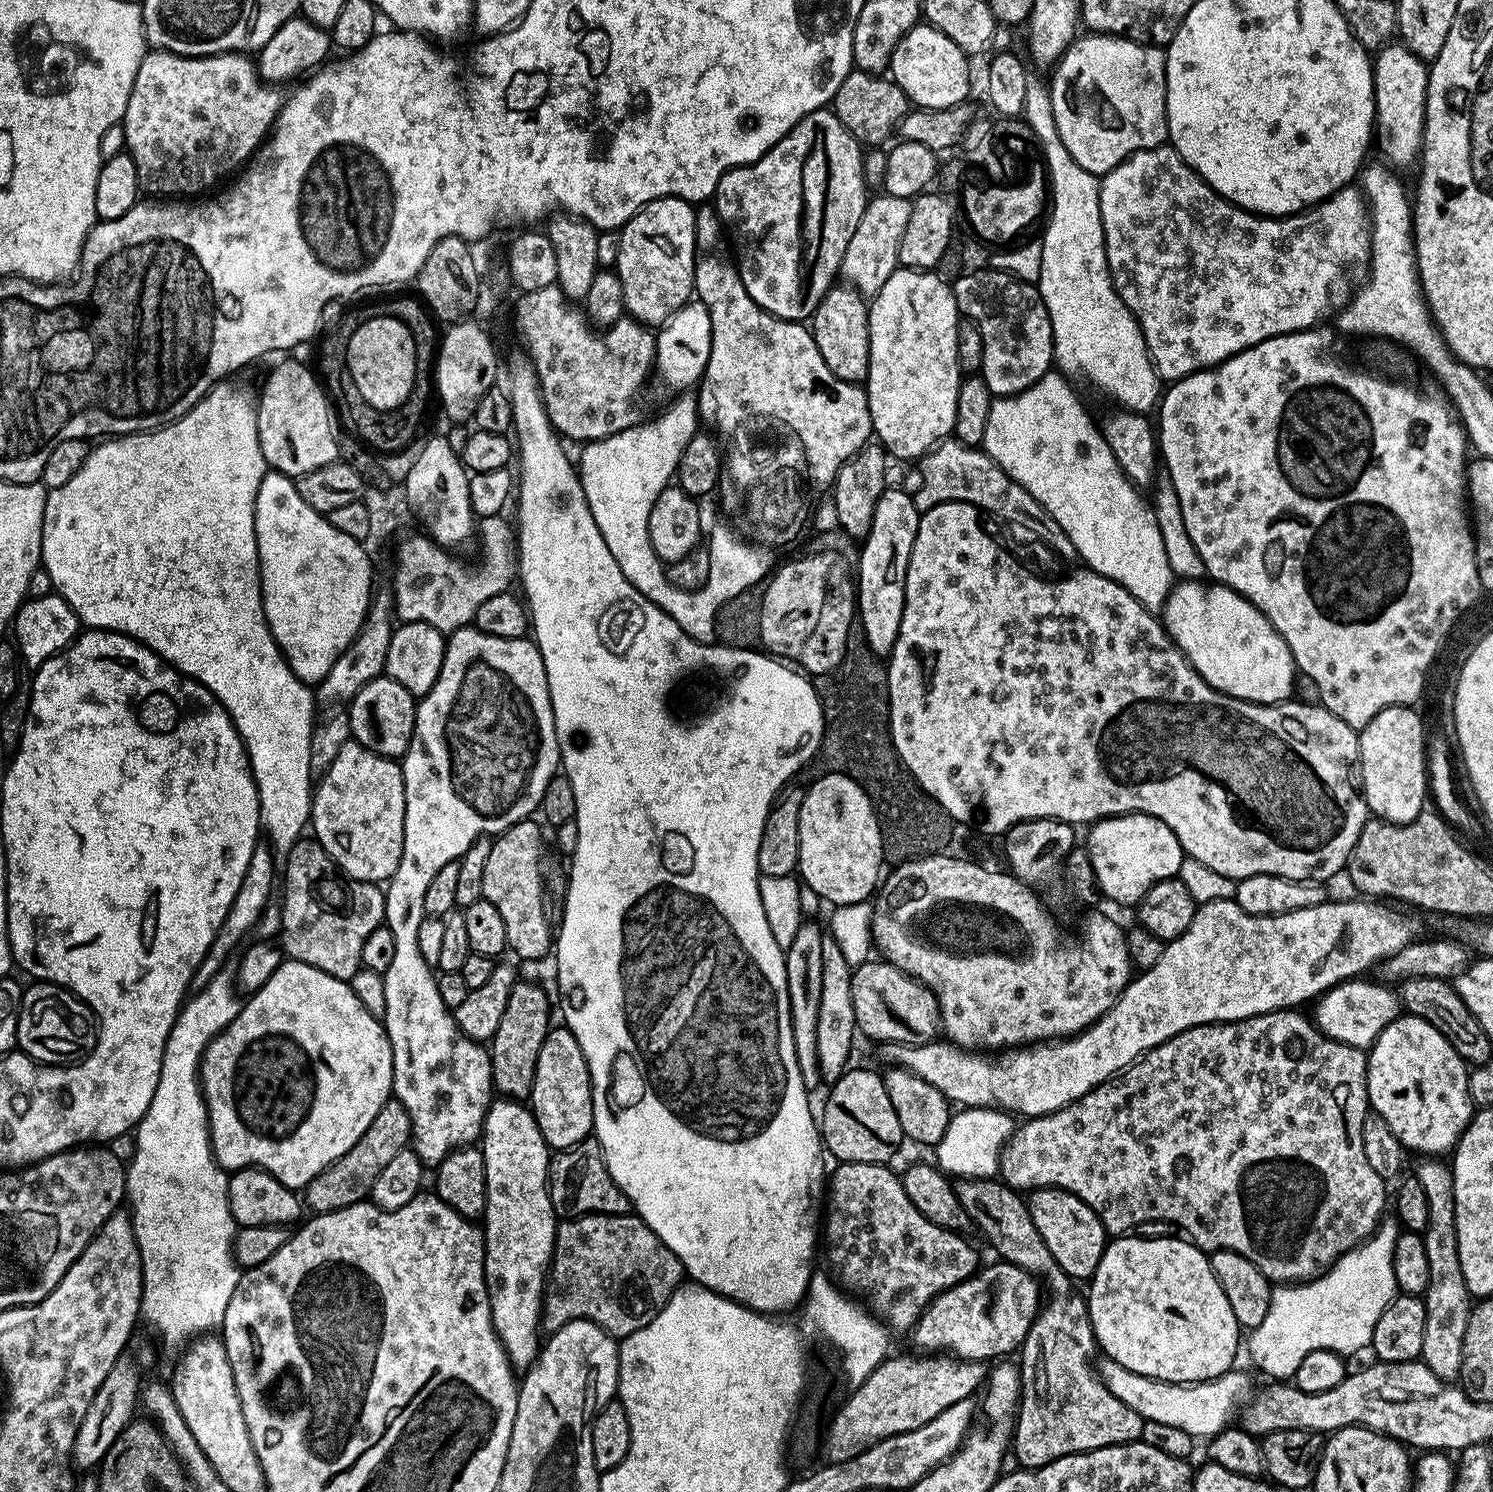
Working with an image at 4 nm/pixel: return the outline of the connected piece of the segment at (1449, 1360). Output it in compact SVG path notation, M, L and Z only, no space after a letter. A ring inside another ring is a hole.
M1443 1159L1417 1160L1420 1161L1416 1164L1414 1175L1426 1194L1426 1206L1430 1210L1426 1230L1422 1234L1426 1246L1426 1262L1430 1262L1430 1282L1422 1294L1426 1306L1426 1334L1422 1338L1420 1360L1438 1379L1456 1382L1460 1378L1466 1326L1474 1307L1474 1300L1468 1294L1466 1278L1462 1278L1462 1262L1458 1262L1454 1178L1451 1167Z

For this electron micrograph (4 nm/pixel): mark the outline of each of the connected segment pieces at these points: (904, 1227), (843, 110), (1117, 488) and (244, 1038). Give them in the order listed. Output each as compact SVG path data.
M840 1162L835 1166L836 1173L833 1176L831 1173L826 1188L826 1215L822 1220L822 1236L828 1239L831 1275L845 1292L863 1301L885 1328L893 1333L911 1333L916 1319L935 1296L976 1275L982 1264L980 1256L963 1240L961 1233L927 1220L922 1210L906 1198L903 1179L897 1173L895 1176L888 1164Z
M853 70L846 74L846 78L842 78L842 86L838 86L830 108L855 140L868 146L882 143L891 132L893 135L899 129L901 118L910 110L910 101L887 75Z
M1050 370L1034 386L1028 387L1017 396L1003 396L993 399L990 406L990 418L986 418L986 434L982 445L983 451L987 452L990 458L994 458L994 462L998 462L998 466L1002 466L1002 470L1006 470L1006 474L1010 474L1010 478L1014 478L1014 482L1018 482L1018 486L1026 489L1050 514L1050 518L1054 518L1054 522L1058 522L1058 526L1062 526L1066 538L1070 538L1070 542L1074 546L1076 556L1079 559L1084 559L1088 563L1085 565L1091 571L1102 574L1106 578L1121 584L1147 612L1159 613L1163 609L1164 603L1168 601L1168 595L1172 593L1174 587L1172 571L1177 575L1176 578L1180 580L1198 580L1203 579L1207 575L1205 563L1202 562L1202 558L1199 557L1197 550L1194 549L1194 544L1190 541L1190 536L1186 532L1177 491L1174 490L1173 482L1168 474L1166 472L1159 473L1152 488L1152 491L1154 490L1154 509L1152 509L1144 501L1145 493L1132 483L1132 479L1124 473L1122 466L1118 466L1118 458L1114 458L1114 450L1110 450L1110 446L1106 446L1106 438L1103 431L1097 425L1096 428L1092 425L1092 420L1088 417L1088 412L1084 409L1083 402L1074 394L1071 386L1055 372Z
M285 959L274 970L274 974L270 977L258 991L251 993L243 1001L239 1014L234 1018L234 1022L230 1022L230 1026L226 1026L220 1031L213 1040L206 1046L204 1057L200 1059L200 1090L204 1093L204 1104L208 1108L208 1134L212 1137L212 1155L216 1158L216 1163L225 1170L239 1170L241 1168L262 1168L265 1172L269 1172L274 1178L278 1178L278 1182L282 1182L288 1188L293 1190L303 1190L308 1187L310 1181L318 1174L322 1174L322 1170L326 1170L338 1158L342 1158L342 1154L346 1154L346 1150L350 1150L350 1146L354 1146L354 1142L358 1142L358 1138L362 1138L362 1134L366 1134L368 1127L374 1122L374 1118L378 1118L378 1110L382 1110L382 1106L393 1095L392 1090L392 1047L388 1041L388 1033L384 1031L384 1025L377 1017L370 1014L370 1010L366 1010L366 1006L362 1006L362 1002L358 1002L358 994L354 994L351 983L346 980L339 980L330 974L326 974L322 970L318 970L314 966L306 966L306 962L298 962L297 960Z

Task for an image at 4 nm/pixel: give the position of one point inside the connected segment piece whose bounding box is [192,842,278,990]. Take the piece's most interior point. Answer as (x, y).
(252, 898)

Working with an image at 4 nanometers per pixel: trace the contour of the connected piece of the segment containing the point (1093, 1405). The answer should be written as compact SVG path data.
M964 1178L955 1185L955 1190L969 1221L974 1228L976 1224L978 1231L984 1232L993 1250L1000 1255L997 1257L1042 1278L1047 1292L1036 1321L1018 1349L1022 1395L1010 1448L1016 1453L1021 1469L1041 1468L1075 1452L1093 1452L1115 1444L1137 1443L1145 1421L1134 1414L1126 1402L1118 1402L1118 1398L1114 1398L1100 1381L1097 1369L1088 1365L1092 1355L1098 1352L1088 1317L1088 1301L1072 1289L1072 1277L1054 1262L1054 1254L1050 1254L1046 1242L1042 1242L1034 1218L1030 1218L1025 1197L996 1178Z

